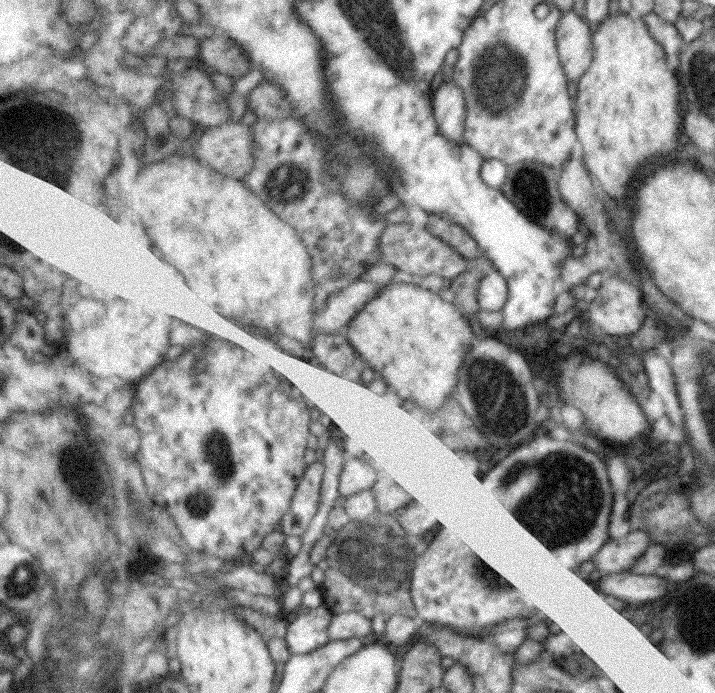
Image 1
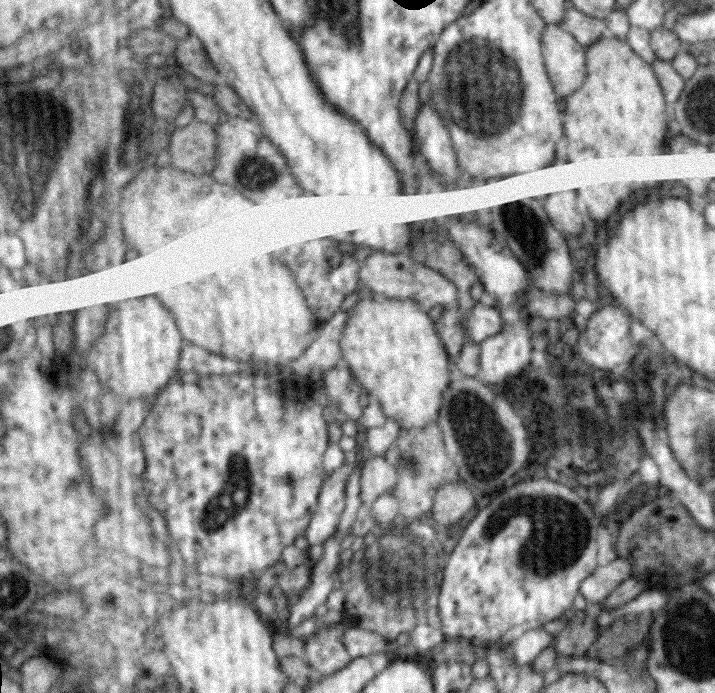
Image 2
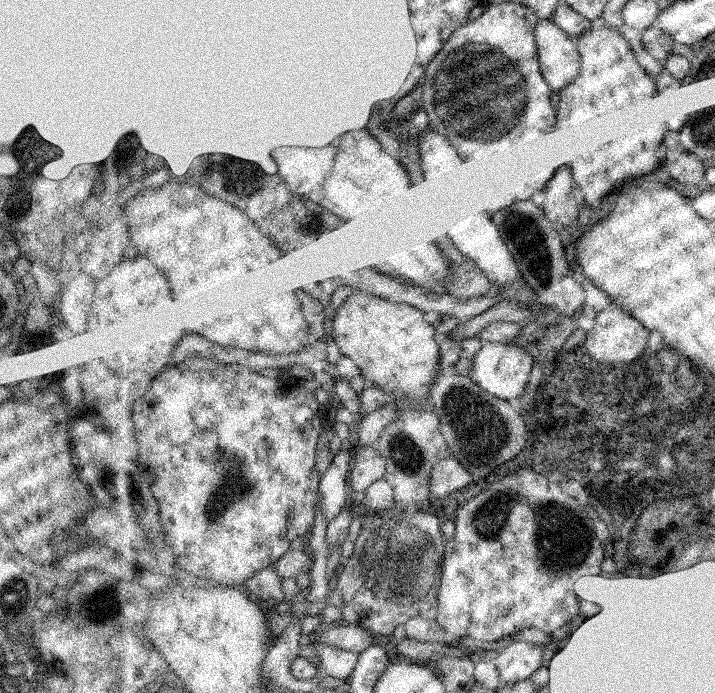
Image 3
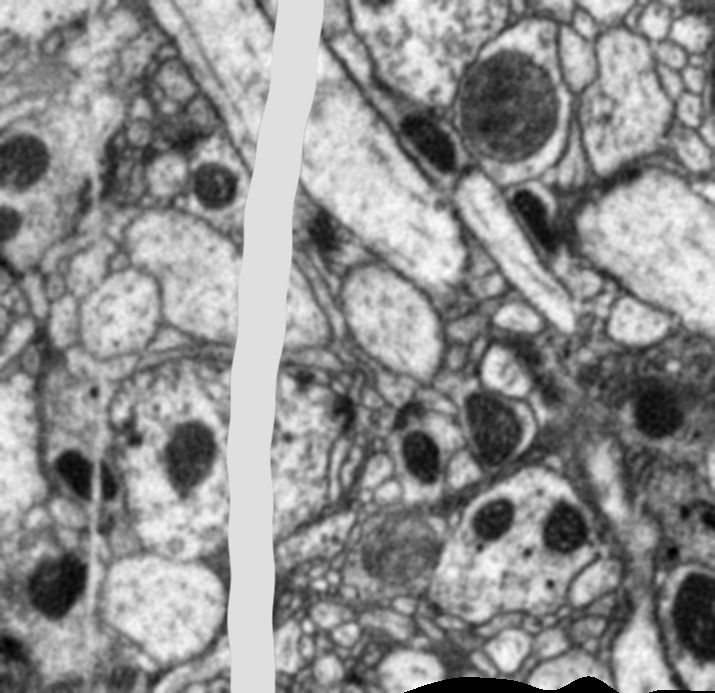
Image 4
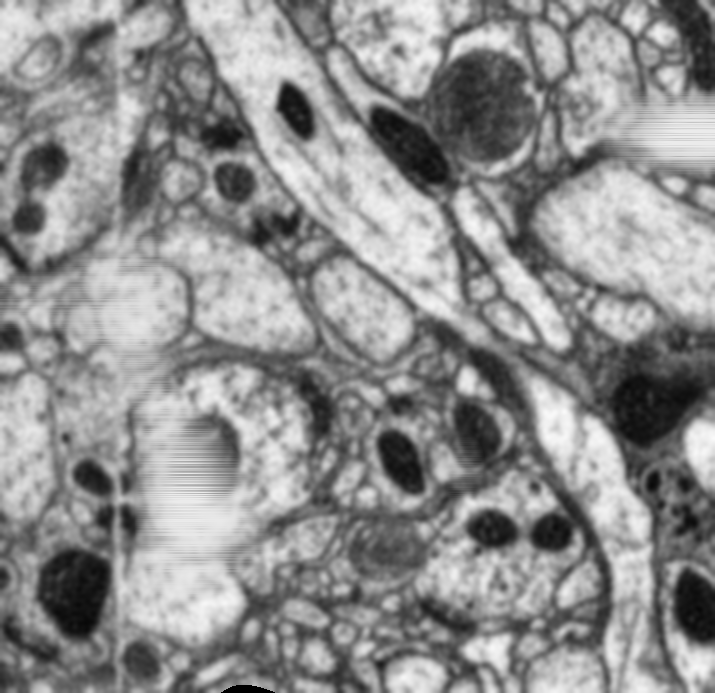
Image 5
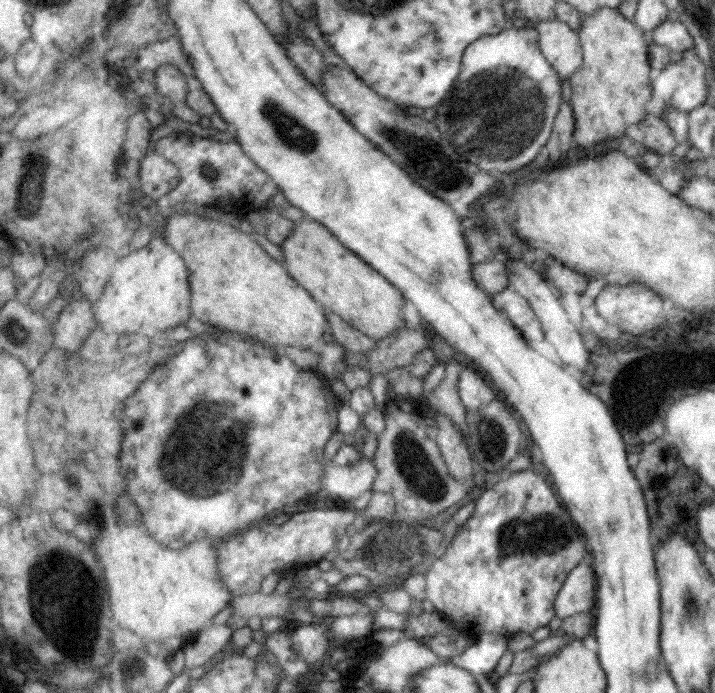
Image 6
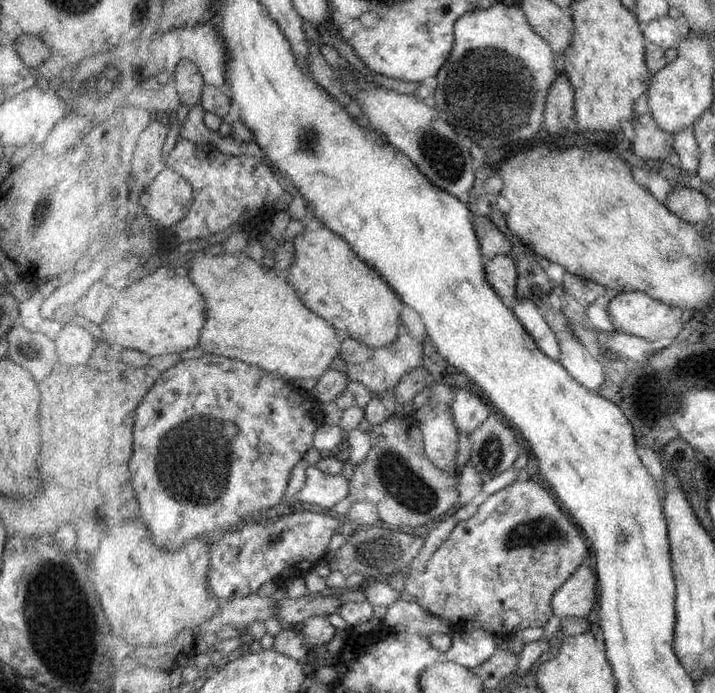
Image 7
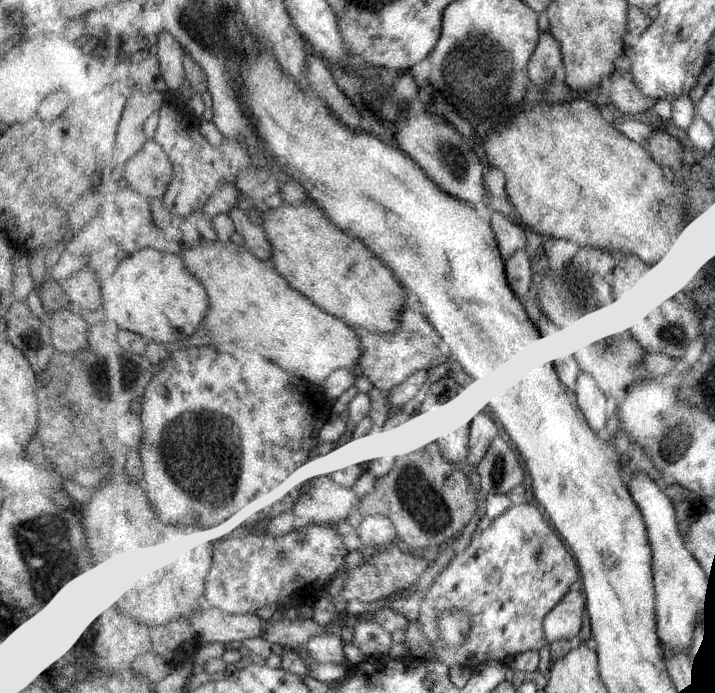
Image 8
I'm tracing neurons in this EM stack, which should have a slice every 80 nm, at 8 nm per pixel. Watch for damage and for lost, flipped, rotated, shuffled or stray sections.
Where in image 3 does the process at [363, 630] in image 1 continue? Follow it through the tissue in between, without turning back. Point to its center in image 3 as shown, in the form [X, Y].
[356, 638]

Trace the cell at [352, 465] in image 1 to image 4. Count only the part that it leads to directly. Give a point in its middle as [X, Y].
[379, 469]

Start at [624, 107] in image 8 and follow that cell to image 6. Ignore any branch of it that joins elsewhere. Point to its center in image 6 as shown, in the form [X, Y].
[658, 136]

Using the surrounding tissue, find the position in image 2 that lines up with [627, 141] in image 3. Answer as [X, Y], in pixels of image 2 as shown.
[620, 119]

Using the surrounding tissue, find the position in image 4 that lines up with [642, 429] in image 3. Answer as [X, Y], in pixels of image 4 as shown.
[648, 408]

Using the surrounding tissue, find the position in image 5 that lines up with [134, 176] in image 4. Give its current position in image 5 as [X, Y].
[157, 177]

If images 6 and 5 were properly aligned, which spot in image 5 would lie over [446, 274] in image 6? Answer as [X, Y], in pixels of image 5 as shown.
[450, 286]

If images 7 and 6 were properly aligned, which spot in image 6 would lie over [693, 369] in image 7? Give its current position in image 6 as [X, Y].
[679, 361]

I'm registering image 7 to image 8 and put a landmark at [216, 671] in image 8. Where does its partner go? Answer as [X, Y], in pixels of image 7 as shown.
[210, 664]

